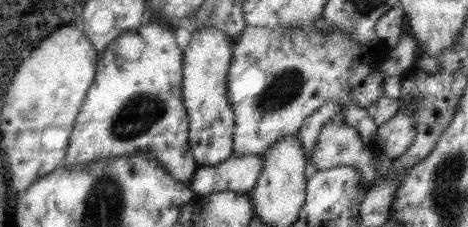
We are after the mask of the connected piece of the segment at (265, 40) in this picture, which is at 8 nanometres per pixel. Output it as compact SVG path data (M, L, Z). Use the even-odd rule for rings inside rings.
M322 17L310 25L304 25L304 27L281 27L271 28L271 27L253 27L248 25L239 38L236 38L236 44L232 49L233 61L231 61L231 67L229 67L229 73L226 75L226 86L228 89L228 98L233 108L234 113L234 130L233 130L233 153L237 157L243 157L244 155L259 155L262 156L268 153L269 148L277 143L282 137L287 137L288 135L296 135L299 128L303 125L306 117L309 117L321 105L327 101L336 101L342 107L347 102L355 102L360 105L365 111L372 108L376 101L384 96L384 91L382 91L382 85L384 82L384 75L380 71L381 65L387 60L387 54L391 51L388 47L382 47L381 43L377 39L368 41L365 45L360 43L360 41L354 41L350 39L350 35L338 29L336 25L328 27L330 31L324 31L322 27Z

